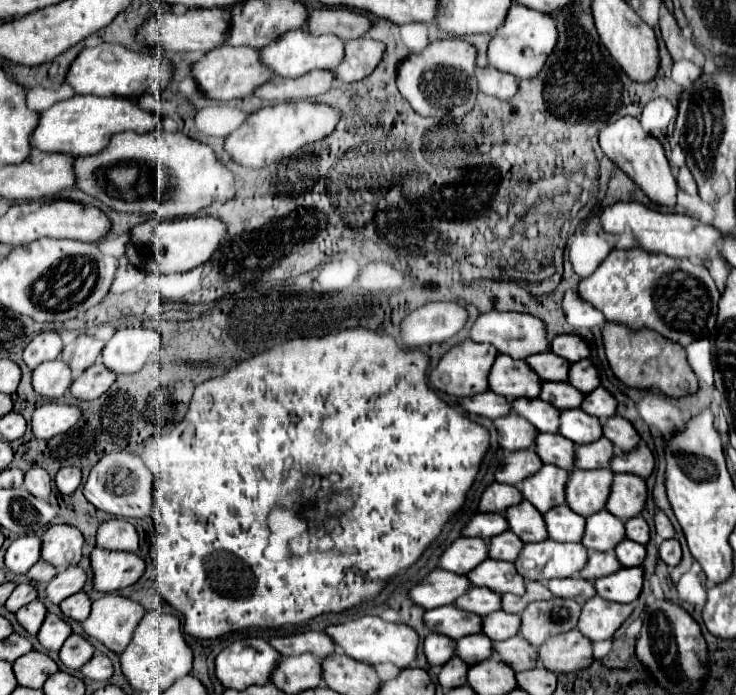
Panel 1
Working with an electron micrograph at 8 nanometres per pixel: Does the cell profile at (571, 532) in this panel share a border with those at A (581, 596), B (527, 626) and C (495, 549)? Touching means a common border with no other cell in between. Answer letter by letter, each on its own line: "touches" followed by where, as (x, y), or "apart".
A: apart
B: apart
C: apart

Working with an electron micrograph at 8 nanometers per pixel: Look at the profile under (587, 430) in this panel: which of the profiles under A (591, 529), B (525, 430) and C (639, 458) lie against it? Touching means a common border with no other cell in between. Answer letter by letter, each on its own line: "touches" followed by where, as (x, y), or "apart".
A: apart
B: apart
C: apart

